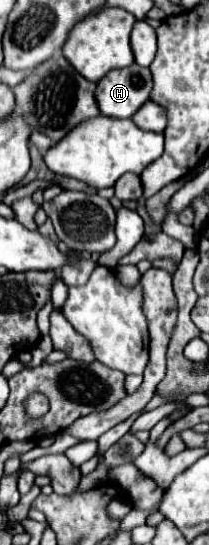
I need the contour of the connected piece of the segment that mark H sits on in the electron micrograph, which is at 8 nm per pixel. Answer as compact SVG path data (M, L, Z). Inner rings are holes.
M132 63L126 69L106 73L96 85L96 101L106 117L128 119L150 97L152 75L148 67Z

